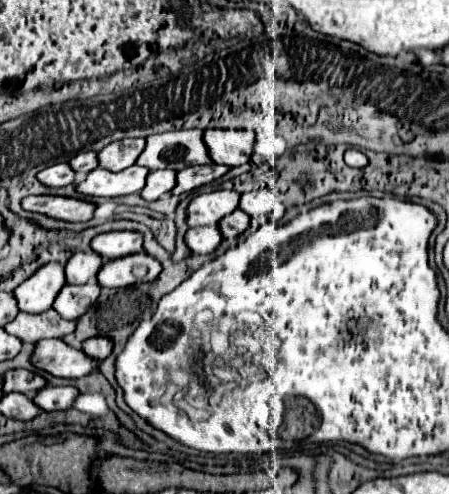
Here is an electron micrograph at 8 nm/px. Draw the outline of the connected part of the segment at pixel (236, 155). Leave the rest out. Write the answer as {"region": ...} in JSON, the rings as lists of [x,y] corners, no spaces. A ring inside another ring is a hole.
{"region":[[[207,128],[203,132],[203,140],[205,146],[209,146],[211,160],[215,160],[215,164],[225,164],[231,168],[249,162],[253,152],[253,138],[255,134],[251,130]]]}

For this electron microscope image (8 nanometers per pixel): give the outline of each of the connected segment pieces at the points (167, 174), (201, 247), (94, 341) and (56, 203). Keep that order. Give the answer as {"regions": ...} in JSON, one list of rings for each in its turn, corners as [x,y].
{"regions":[[[[157,170],[157,172],[151,172],[147,176],[145,188],[141,190],[141,196],[151,202],[151,200],[157,200],[159,196],[163,196],[165,192],[171,192],[175,188],[175,176],[177,176],[175,170]]],[[[213,226],[213,228],[189,228],[185,242],[193,254],[211,254],[223,242],[223,236],[221,236],[221,230],[217,226]]],[[[93,336],[83,342],[83,352],[97,360],[105,360],[113,352],[113,340],[105,336]]],[[[27,196],[27,200],[23,200],[23,208],[31,212],[41,212],[53,218],[61,218],[67,222],[91,220],[95,212],[93,202],[67,198],[67,196]]]]}

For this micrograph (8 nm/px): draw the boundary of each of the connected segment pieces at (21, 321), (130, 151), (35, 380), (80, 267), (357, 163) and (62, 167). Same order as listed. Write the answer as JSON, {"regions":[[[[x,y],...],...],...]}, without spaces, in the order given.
{"regions":[[[[55,310],[43,312],[43,314],[23,314],[19,312],[13,322],[5,326],[5,330],[13,336],[17,336],[21,342],[35,346],[41,340],[47,338],[61,338],[71,334],[75,330],[75,322],[63,320]]],[[[123,138],[111,142],[99,152],[99,164],[111,172],[121,172],[135,164],[143,148],[145,148],[143,138]]],[[[9,370],[5,372],[3,378],[5,378],[5,392],[21,392],[27,396],[35,396],[47,384],[47,380],[39,372],[31,370]]],[[[77,252],[69,258],[65,266],[67,284],[85,284],[97,276],[101,270],[101,256],[97,252]]],[[[349,148],[349,150],[345,152],[345,162],[347,162],[349,166],[353,166],[353,168],[365,168],[365,166],[369,164],[369,158],[367,158],[361,150]]],[[[61,162],[61,164],[55,164],[55,166],[49,166],[45,170],[41,170],[39,174],[39,180],[45,184],[45,186],[67,186],[75,180],[75,172],[73,168],[67,164],[67,162]]]]}

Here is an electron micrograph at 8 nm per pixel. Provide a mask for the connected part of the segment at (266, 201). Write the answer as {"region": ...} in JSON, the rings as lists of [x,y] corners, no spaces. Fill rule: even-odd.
{"region":[[[265,190],[241,194],[239,208],[241,208],[243,212],[247,212],[251,218],[269,216],[269,214],[273,214],[273,212],[277,212],[279,216],[285,216],[285,206],[281,206],[281,204],[277,202],[277,198],[273,198],[271,192],[265,192]]]}

